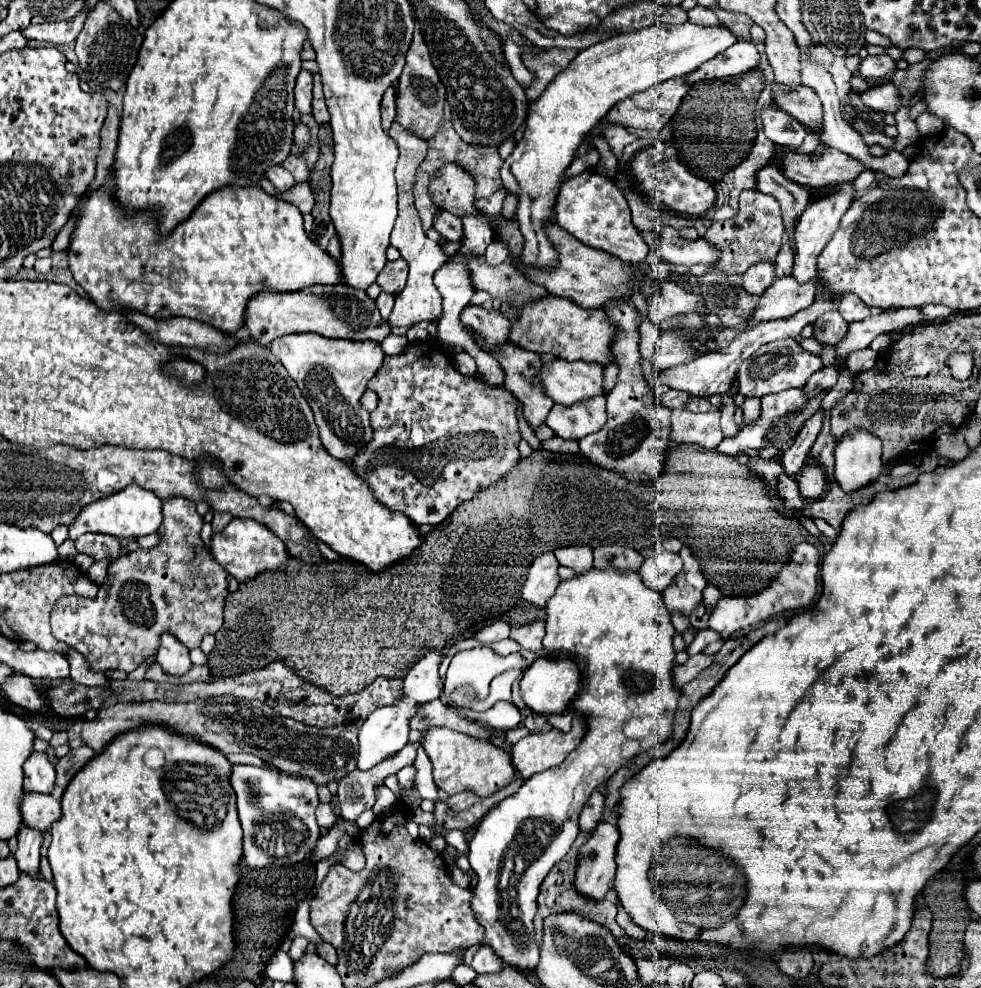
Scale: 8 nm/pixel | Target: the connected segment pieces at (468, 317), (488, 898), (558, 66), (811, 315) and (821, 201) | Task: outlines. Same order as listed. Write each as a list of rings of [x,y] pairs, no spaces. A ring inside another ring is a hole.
[[[468,304],[462,310],[460,320],[464,324],[468,324],[470,328],[474,328],[476,332],[480,332],[488,342],[486,346],[496,346],[496,344],[508,342],[506,332],[510,328],[510,320],[500,310],[486,310],[482,306]]]
[[[590,568],[588,572],[578,574],[570,580],[562,580],[554,596],[548,600],[546,636],[542,642],[546,652],[564,652],[586,660],[586,694],[580,694],[572,706],[578,714],[588,716],[588,732],[584,736],[584,742],[574,752],[570,752],[570,756],[560,766],[534,774],[520,786],[514,796],[502,800],[494,810],[490,810],[482,818],[474,838],[470,840],[468,858],[472,870],[478,876],[472,908],[478,916],[478,922],[486,930],[484,944],[490,944],[494,952],[502,956],[504,964],[516,966],[520,970],[534,968],[534,964],[538,964],[538,944],[532,934],[538,888],[552,866],[568,854],[572,842],[576,840],[578,816],[590,794],[598,786],[602,786],[628,758],[662,744],[670,736],[672,718],[680,696],[680,692],[672,684],[676,654],[672,648],[672,636],[674,626],[670,622],[670,614],[666,612],[666,608],[662,608],[660,594],[646,586],[638,572],[632,570],[620,572],[614,568]]]
[[[530,46],[522,52],[524,66],[536,76],[536,82],[526,90],[528,102],[536,102],[538,96],[546,90],[548,82],[554,80],[574,58],[578,50],[562,50],[562,48],[538,48]]]
[[[818,284],[818,298],[814,300],[814,304],[806,310],[800,310],[796,312],[794,316],[790,318],[782,318],[782,320],[770,320],[770,322],[758,322],[754,324],[754,328],[748,328],[744,332],[740,332],[732,342],[730,346],[726,346],[726,352],[716,352],[716,354],[710,354],[710,356],[700,356],[688,364],[682,364],[682,366],[676,366],[676,368],[670,368],[666,372],[660,374],[660,378],[670,386],[670,388],[678,388],[678,390],[686,390],[690,392],[692,396],[696,398],[708,398],[712,394],[722,394],[728,390],[730,382],[734,380],[740,364],[750,356],[754,354],[762,344],[768,344],[772,340],[780,340],[780,338],[798,338],[800,336],[800,330],[810,324],[810,322],[816,322],[816,318],[820,318],[824,312],[830,312],[830,310],[838,310],[838,300],[834,296],[830,296],[830,290],[826,290],[822,284]]]
[[[842,182],[842,184],[826,186],[826,192],[828,194],[814,198],[806,206],[804,214],[800,216],[800,220],[796,224],[796,258],[794,258],[794,272],[792,272],[792,276],[798,278],[798,282],[812,280],[818,274],[818,268],[816,268],[818,256],[820,256],[822,248],[828,244],[830,236],[838,230],[842,216],[846,214],[846,210],[850,208],[850,204],[854,202],[854,196],[856,196],[854,182]]]

